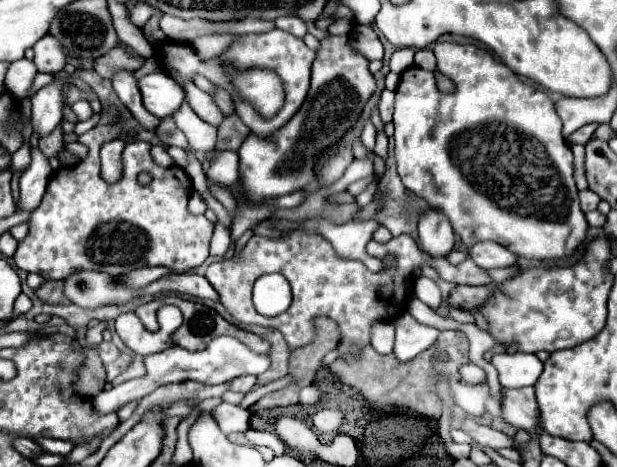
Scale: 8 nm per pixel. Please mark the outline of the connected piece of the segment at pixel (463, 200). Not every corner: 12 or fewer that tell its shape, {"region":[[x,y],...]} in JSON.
{"region":[[473,44],[395,90],[403,186],[469,248],[587,238],[549,96]]}

